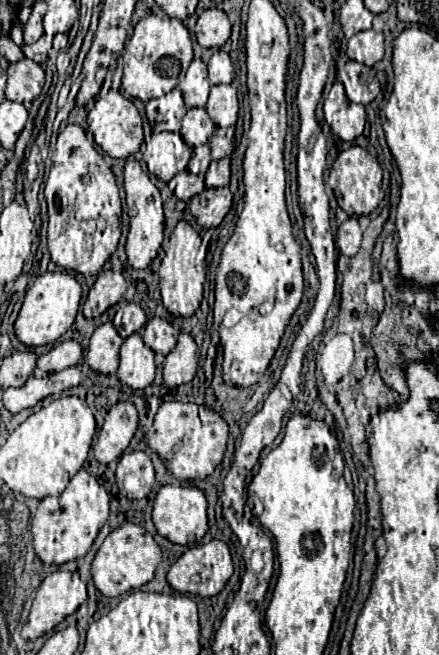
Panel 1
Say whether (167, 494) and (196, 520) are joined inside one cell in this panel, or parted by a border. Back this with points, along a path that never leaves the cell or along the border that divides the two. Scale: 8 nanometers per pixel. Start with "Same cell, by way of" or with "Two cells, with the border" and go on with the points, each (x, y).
Same cell, by way of (177, 514)

